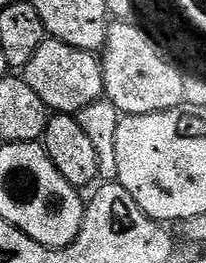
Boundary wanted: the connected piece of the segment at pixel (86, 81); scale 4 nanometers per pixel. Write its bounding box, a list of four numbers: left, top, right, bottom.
[23,38,105,115]

